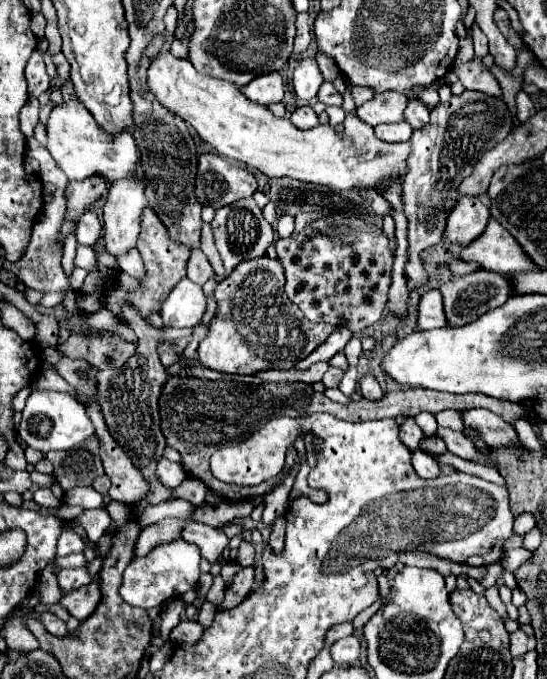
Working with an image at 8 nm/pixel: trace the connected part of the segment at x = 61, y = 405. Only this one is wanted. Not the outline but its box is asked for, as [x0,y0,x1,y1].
[19,390,95,454]

